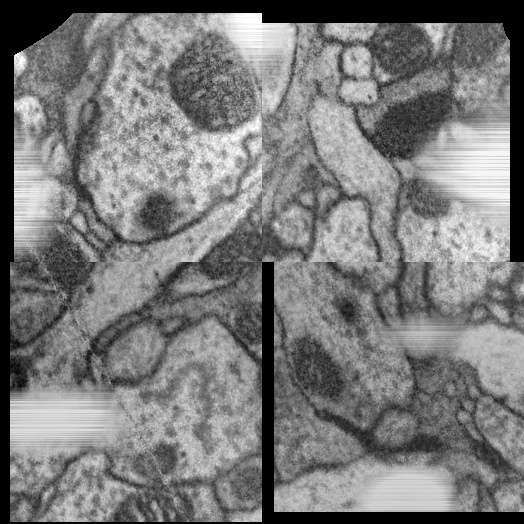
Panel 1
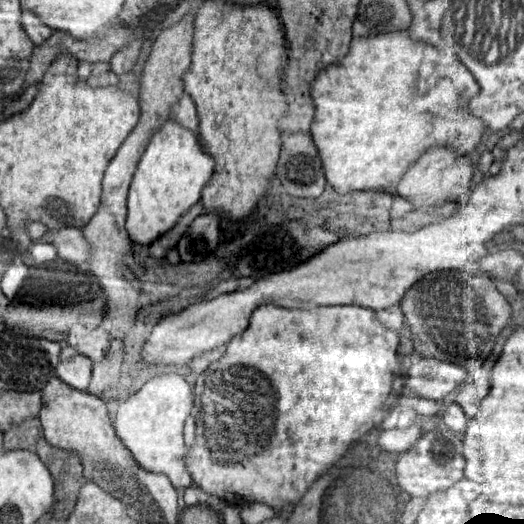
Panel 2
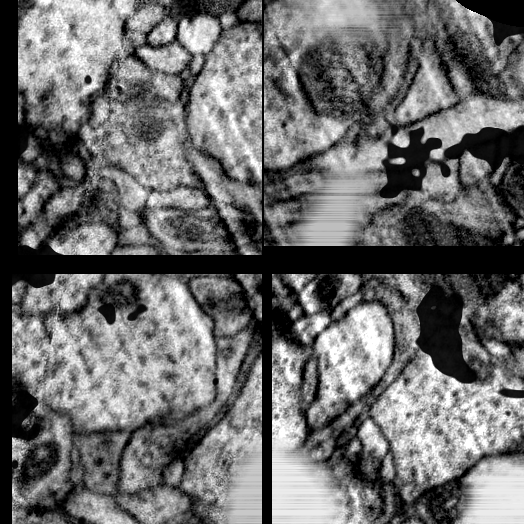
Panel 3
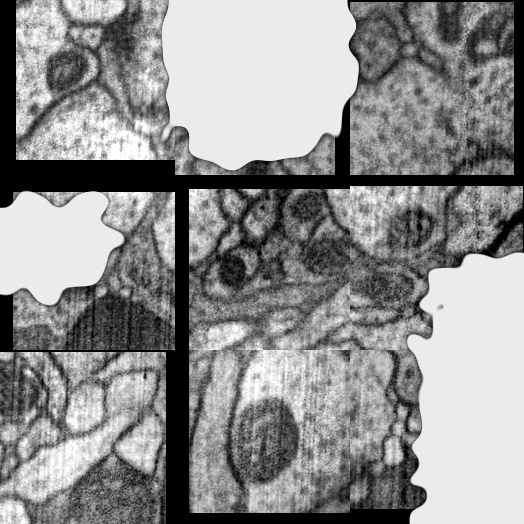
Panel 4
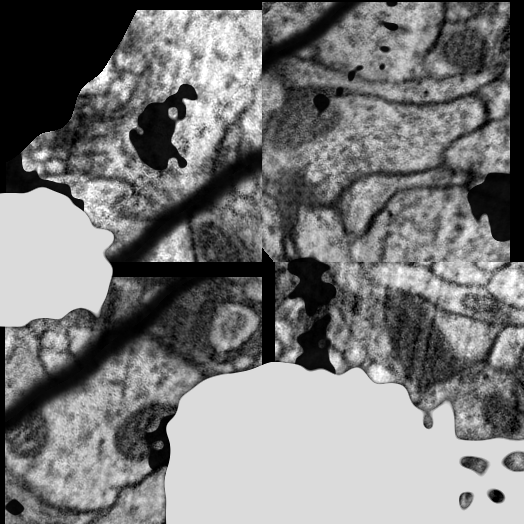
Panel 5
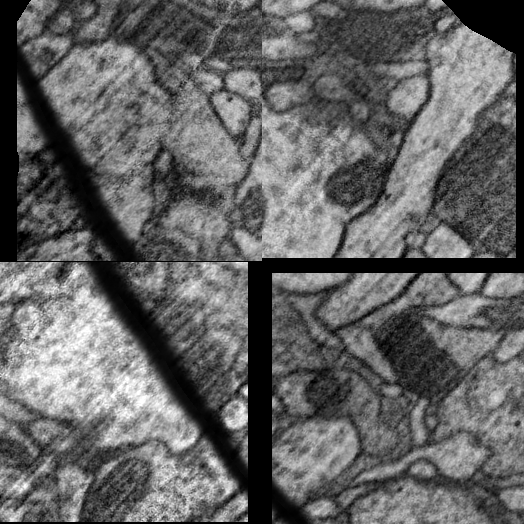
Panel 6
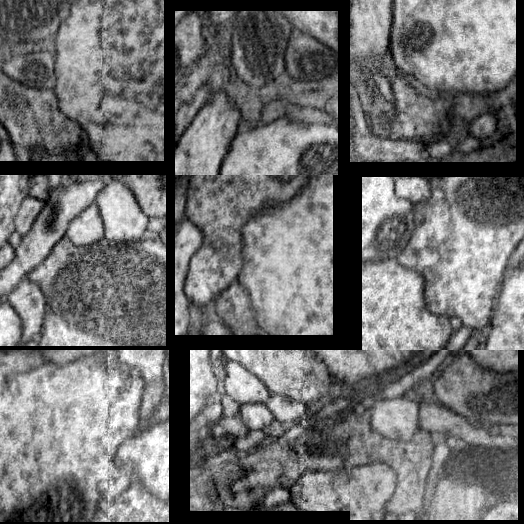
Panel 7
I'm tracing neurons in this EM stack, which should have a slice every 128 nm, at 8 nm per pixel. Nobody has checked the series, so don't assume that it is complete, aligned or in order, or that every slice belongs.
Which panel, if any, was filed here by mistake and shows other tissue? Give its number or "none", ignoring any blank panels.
none

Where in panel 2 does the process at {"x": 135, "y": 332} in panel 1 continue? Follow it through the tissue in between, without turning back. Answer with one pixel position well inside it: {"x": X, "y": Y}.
{"x": 442, "y": 175}

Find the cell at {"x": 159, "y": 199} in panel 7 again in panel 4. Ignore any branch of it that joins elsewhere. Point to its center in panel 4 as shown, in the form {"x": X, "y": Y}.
{"x": 137, "y": 389}

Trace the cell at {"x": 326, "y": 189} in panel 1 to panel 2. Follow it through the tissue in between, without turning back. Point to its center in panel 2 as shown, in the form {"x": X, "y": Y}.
{"x": 159, "y": 250}

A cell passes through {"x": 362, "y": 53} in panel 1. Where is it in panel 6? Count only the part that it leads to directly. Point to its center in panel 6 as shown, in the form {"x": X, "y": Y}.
{"x": 504, "y": 281}

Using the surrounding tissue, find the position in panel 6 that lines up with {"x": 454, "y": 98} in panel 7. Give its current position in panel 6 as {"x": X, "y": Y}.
{"x": 341, "y": 123}

